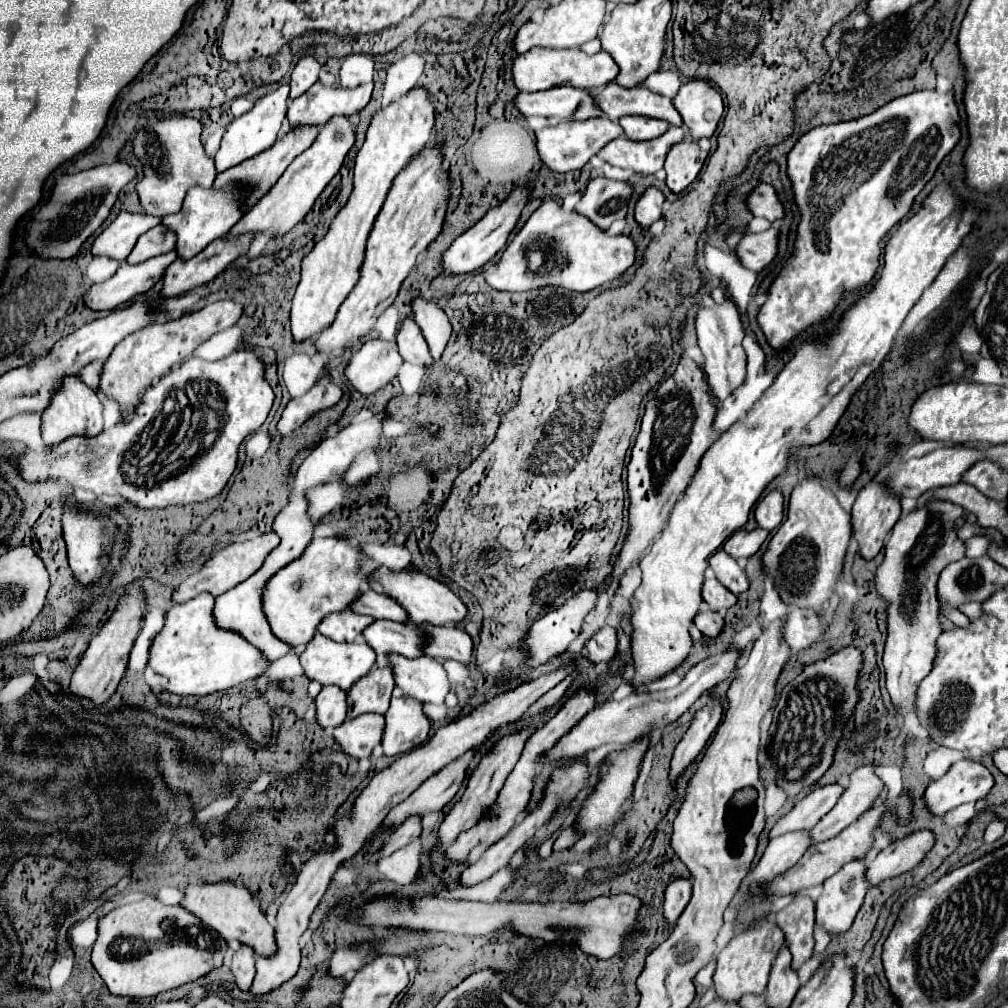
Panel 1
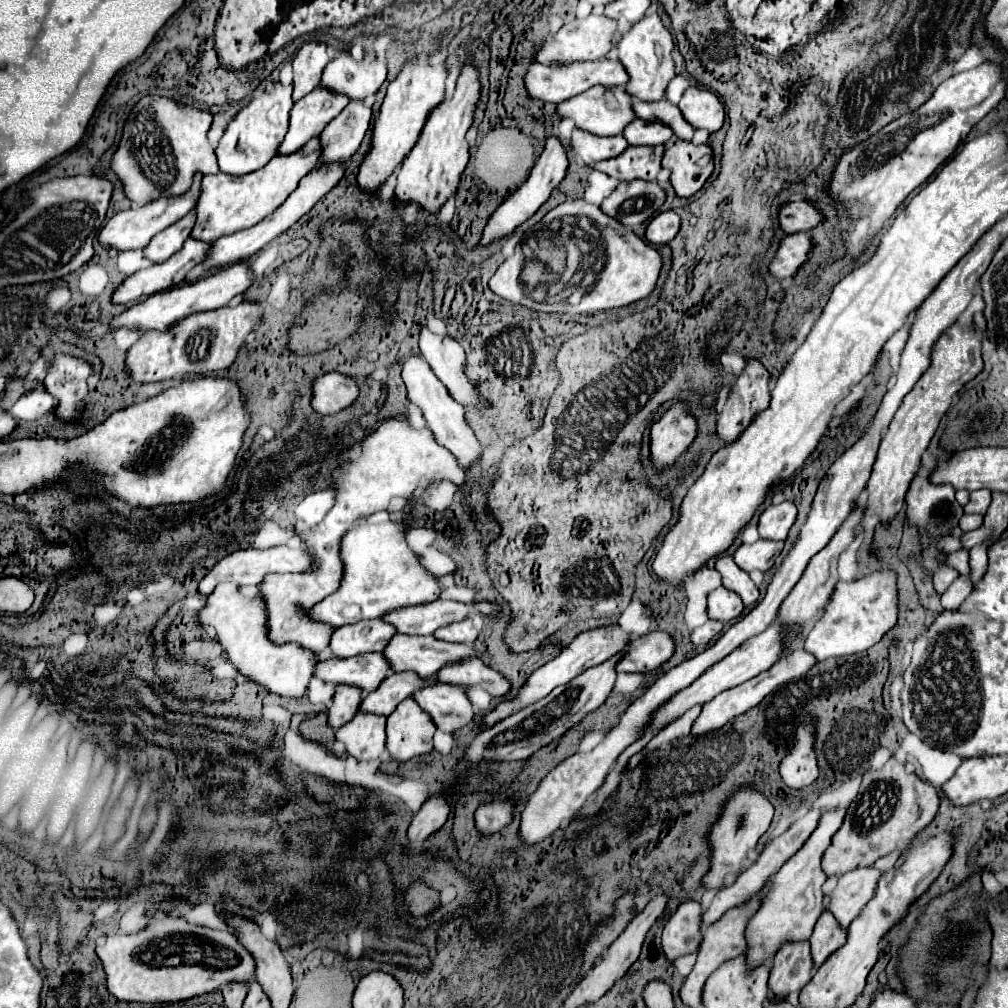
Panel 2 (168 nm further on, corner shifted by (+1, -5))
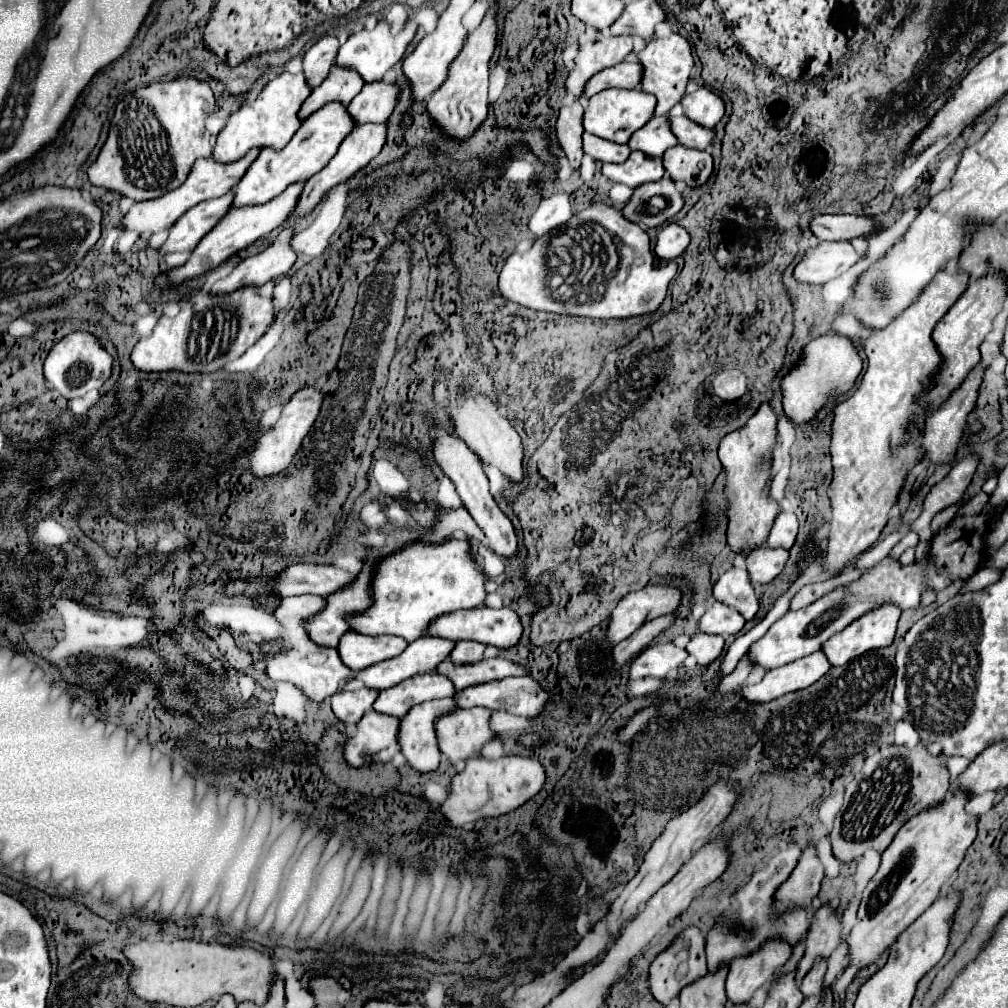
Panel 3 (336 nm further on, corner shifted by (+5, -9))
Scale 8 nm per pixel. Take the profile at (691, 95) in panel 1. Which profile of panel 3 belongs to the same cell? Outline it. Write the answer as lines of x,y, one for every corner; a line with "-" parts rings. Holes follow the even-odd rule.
700,87
698,91
694,91
690,95
684,95
680,103
684,107
684,115
690,121
694,121
706,129
714,129
714,125
724,115
724,101
716,93
712,93
710,89
704,89
704,87

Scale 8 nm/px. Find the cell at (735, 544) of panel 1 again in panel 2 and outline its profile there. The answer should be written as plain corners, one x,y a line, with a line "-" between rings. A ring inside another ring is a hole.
760,539
752,545
740,545
734,553
734,561
740,565
744,571
768,571
776,557
782,553
784,541
768,541

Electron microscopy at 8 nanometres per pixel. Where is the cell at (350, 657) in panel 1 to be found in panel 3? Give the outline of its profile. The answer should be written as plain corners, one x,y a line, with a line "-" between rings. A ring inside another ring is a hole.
420,637
412,641
400,657
392,661
382,661
380,665
370,665
356,673
356,679
362,681
370,689
388,689
408,677
430,673
436,665
448,659
454,641
440,639
440,637

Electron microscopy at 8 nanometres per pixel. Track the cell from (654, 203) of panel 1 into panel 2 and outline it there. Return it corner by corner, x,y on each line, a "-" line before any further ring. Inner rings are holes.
674,211
658,213
646,229
646,239
654,245
668,245
680,231
680,217

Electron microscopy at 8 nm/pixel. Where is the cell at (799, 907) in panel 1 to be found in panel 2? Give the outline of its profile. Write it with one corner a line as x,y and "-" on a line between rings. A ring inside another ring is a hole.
808,941
804,945
784,945
774,957
770,969
768,987
774,999
786,999
790,993
800,993
800,989
812,979
812,957

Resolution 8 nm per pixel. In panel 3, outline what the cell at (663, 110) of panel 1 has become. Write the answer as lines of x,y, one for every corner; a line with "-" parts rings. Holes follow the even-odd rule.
668,115
668,123
672,125
672,133
676,135
678,143
692,149
710,149
714,131
704,129
698,123
692,123
688,117
672,117

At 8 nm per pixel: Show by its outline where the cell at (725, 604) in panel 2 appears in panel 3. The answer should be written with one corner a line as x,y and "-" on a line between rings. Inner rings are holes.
714,601
700,619
700,631
730,637
736,635
744,627
744,623
746,619
736,613
736,609
724,607
722,601

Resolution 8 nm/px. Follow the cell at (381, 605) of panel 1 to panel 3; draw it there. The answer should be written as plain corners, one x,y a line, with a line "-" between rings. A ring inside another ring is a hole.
480,607
480,609
460,609
456,613
446,613
444,617
436,617
436,621
428,625
428,633
432,633
432,637
448,637
450,641
472,639
472,641
490,643
496,647
512,647
518,643
522,635
522,625
518,615
508,607
502,607
502,609

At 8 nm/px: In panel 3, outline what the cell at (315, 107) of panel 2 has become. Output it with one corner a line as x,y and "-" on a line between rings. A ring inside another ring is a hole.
332,67
328,77
324,79
324,83
320,87
316,87
310,93
308,101
304,101
304,105
300,107
300,121
310,117
314,111
324,107
326,103
340,101
342,105
348,105
360,93
362,85
364,85
364,81
356,71

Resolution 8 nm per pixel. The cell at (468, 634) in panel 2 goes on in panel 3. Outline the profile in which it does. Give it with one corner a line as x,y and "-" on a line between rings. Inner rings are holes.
456,641
456,649
452,649
450,659
454,663
474,663
480,661
484,653
484,645
478,641

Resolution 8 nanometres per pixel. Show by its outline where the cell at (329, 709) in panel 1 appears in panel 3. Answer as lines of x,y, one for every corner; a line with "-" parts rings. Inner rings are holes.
366,687
356,691
340,691
332,695
332,711
342,723
358,723
362,715
372,709
376,697
378,691

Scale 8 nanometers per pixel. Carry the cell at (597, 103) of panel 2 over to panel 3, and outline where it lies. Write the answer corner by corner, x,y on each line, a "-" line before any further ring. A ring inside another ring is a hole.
606,89
606,91
600,91
596,93
594,97
590,97
588,101
588,107
584,111
584,131
596,135
596,137
602,137
602,139
608,139
608,141
614,141
614,143
628,143
630,135
634,131
638,131
652,115
656,107
656,97
644,93
644,91
638,91
638,89

